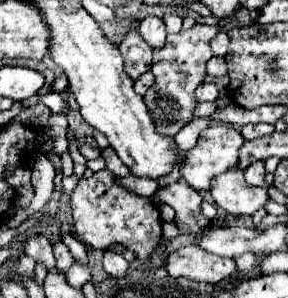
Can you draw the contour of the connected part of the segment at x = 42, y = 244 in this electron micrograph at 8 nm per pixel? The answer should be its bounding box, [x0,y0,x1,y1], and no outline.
[23,234,55,270]

